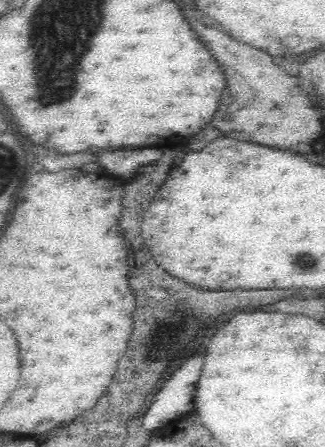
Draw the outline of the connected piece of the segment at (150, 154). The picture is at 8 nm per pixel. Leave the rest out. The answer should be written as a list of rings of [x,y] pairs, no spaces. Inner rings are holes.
[[[145,148],[145,150],[117,150],[117,152],[101,152],[99,164],[115,174],[123,183],[131,181],[141,174],[141,168],[159,160],[163,156],[161,150]]]

